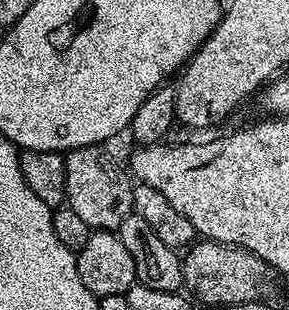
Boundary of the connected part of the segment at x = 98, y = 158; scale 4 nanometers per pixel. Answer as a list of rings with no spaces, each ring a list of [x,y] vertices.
[[[100,145],[79,147],[64,155],[66,193],[68,194],[66,203],[67,206],[74,209],[74,213],[78,213],[78,217],[82,217],[82,221],[86,221],[86,225],[92,227],[93,231],[116,231],[122,225],[122,221],[126,221],[126,217],[133,214],[132,189],[134,183],[130,178],[129,172],[125,168],[124,172],[104,150],[105,148]]]

